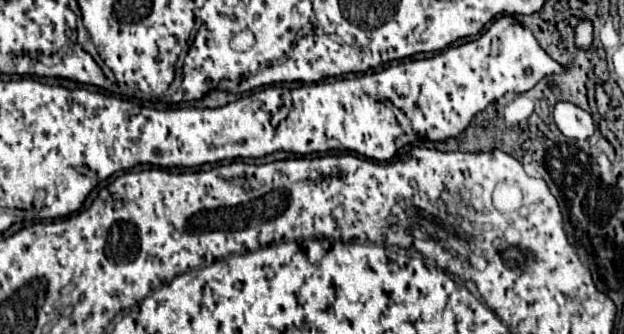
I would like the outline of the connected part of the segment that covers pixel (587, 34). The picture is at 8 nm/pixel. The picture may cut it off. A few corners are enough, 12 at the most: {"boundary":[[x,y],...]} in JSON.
{"boundary":[[585,20],[575,30],[577,47],[587,50],[593,42],[593,26]]}

